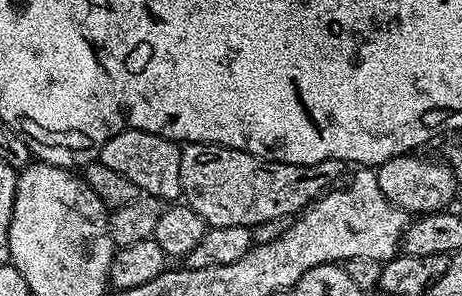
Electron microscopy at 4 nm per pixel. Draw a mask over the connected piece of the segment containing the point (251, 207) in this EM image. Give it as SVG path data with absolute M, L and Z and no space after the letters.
M184 144L180 157L183 199L204 219L205 225L214 228L242 226L255 229L256 224L268 224L283 216L295 217L325 195L346 169L343 160L283 164L221 144Z

